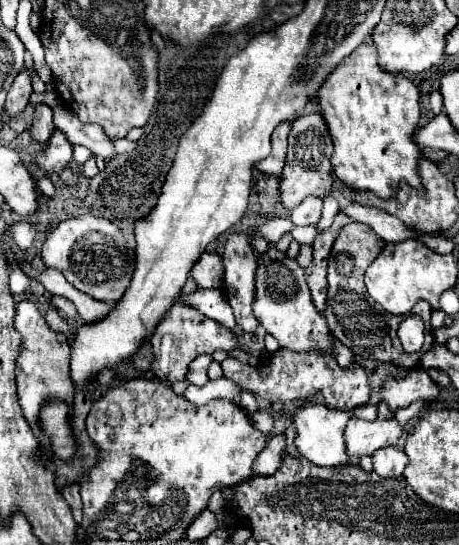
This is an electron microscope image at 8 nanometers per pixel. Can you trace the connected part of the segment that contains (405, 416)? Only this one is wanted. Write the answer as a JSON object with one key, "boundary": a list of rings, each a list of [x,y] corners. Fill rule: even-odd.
{"boundary":[[[416,401],[416,402],[413,402],[407,408],[398,409],[397,411],[402,411],[402,412],[397,412],[395,414],[395,417],[400,423],[400,425],[404,427],[411,419],[418,417],[420,415],[420,412],[424,404],[425,403],[422,401]]]}

